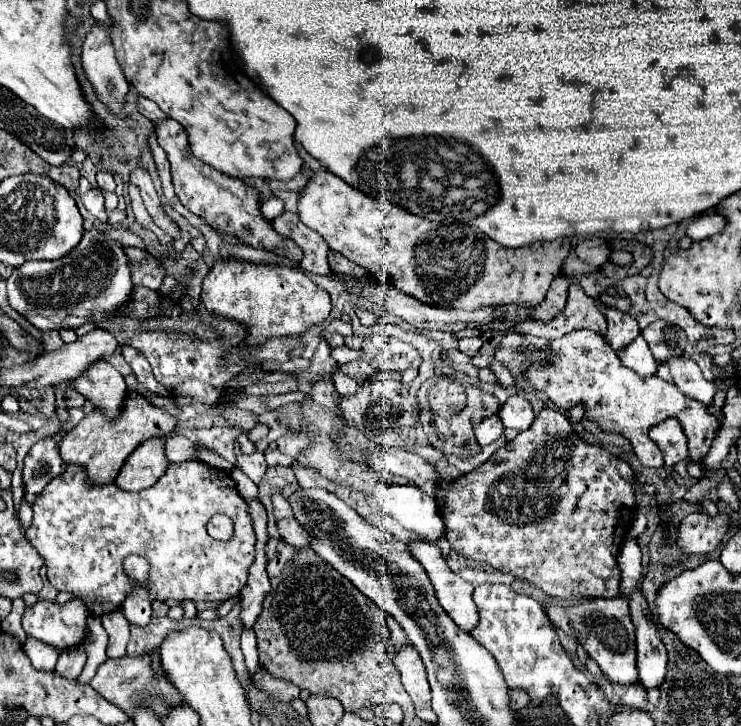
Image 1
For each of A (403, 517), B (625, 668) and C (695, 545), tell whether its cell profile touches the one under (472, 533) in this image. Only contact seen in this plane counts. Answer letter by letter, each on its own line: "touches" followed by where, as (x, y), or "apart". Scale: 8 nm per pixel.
A: touches (441, 516)
B: touches (602, 598)
C: apart

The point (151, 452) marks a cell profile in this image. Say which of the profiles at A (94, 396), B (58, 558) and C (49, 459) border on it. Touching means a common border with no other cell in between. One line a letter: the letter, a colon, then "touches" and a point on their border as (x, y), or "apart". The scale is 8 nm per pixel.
A: apart
B: touches (143, 488)
C: apart

